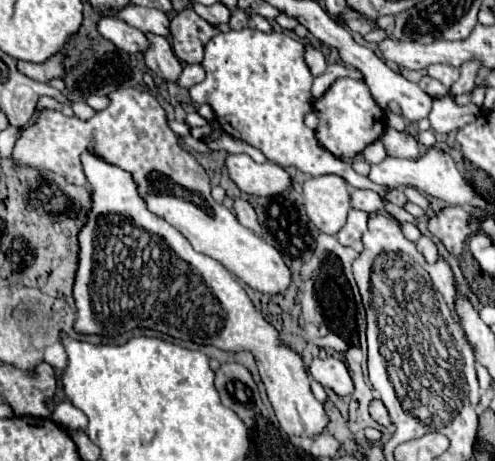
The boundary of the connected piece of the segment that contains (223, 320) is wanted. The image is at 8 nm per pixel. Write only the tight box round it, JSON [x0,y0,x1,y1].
[73,150,327,436]

